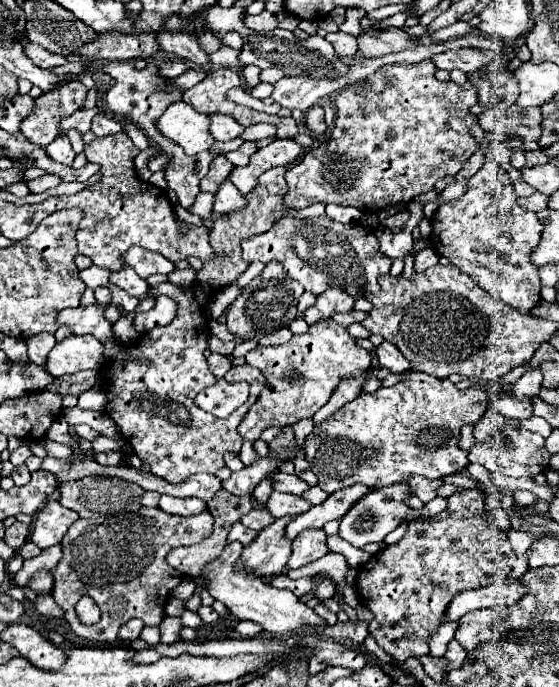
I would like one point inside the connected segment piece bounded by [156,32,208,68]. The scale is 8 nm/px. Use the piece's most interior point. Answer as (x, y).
(186, 46)

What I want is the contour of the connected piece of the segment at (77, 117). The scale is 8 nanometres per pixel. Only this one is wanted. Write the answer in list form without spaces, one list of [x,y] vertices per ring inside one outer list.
[[[82,108],[82,110],[74,112],[72,116],[68,116],[60,122],[60,134],[66,134],[68,130],[78,130],[80,134],[90,132],[90,122],[96,114],[98,114],[98,108],[92,108],[92,110]]]

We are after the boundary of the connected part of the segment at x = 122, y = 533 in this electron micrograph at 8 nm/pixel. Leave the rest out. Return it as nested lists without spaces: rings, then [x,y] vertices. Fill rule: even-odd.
[[[142,508],[140,514],[128,512],[122,516],[108,516],[108,518],[96,518],[96,520],[94,518],[92,520],[82,520],[82,518],[76,520],[62,538],[64,556],[52,572],[52,576],[54,576],[52,598],[64,610],[64,620],[70,624],[74,634],[88,640],[88,642],[106,644],[106,642],[116,642],[120,626],[132,618],[140,618],[146,626],[160,626],[160,622],[166,616],[164,604],[170,598],[170,592],[182,580],[186,580],[184,574],[180,574],[178,570],[174,570],[172,566],[166,564],[164,556],[170,548],[184,546],[184,544],[198,544],[204,538],[208,538],[212,534],[212,522],[214,522],[214,518],[208,512],[202,512],[196,516],[172,516],[160,508]],[[82,594],[90,594],[90,598],[98,604],[98,608],[102,612],[102,618],[98,624],[86,626],[76,618],[74,604],[80,600]]]

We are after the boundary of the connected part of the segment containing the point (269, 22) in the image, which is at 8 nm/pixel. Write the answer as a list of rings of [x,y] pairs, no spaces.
[[[266,10],[262,14],[258,14],[258,16],[246,16],[244,22],[246,22],[248,28],[258,30],[258,32],[270,32],[270,30],[274,30],[278,26],[276,16],[270,14],[270,12],[266,12]]]

